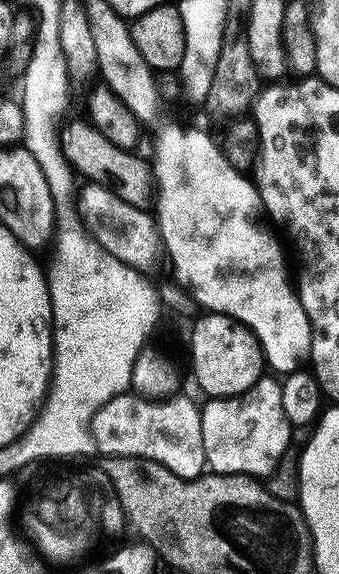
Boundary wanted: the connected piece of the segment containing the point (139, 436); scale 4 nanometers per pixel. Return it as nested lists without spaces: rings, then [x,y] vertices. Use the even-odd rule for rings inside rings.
[[[123,394],[102,404],[90,419],[89,429],[98,452],[106,456],[139,456],[162,464],[172,474],[194,480],[207,471],[204,430],[199,405],[183,394],[163,402],[139,394]]]

